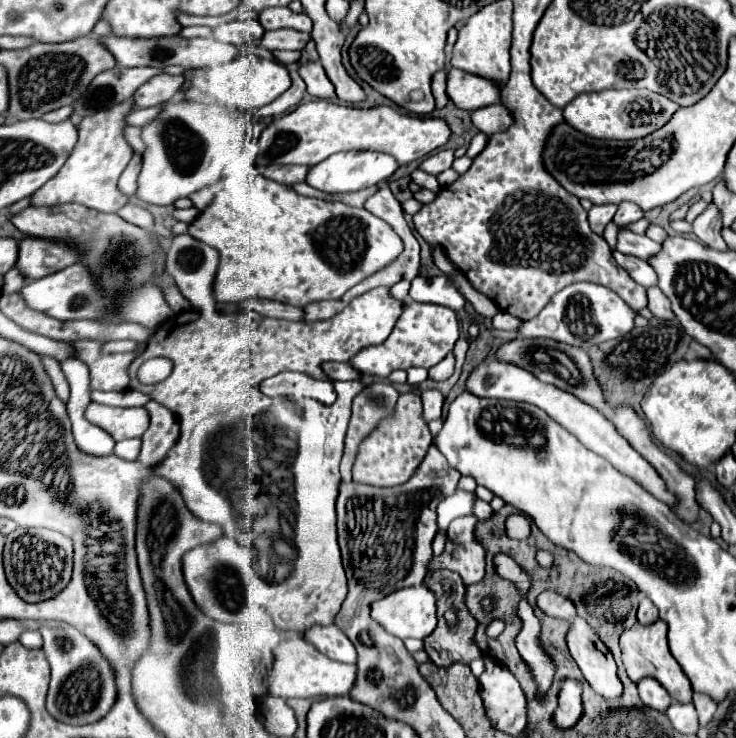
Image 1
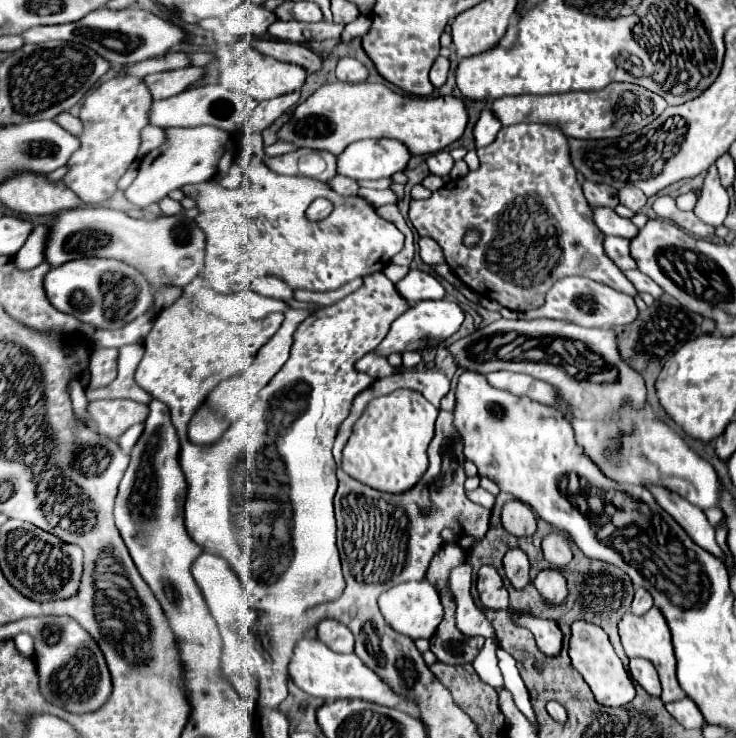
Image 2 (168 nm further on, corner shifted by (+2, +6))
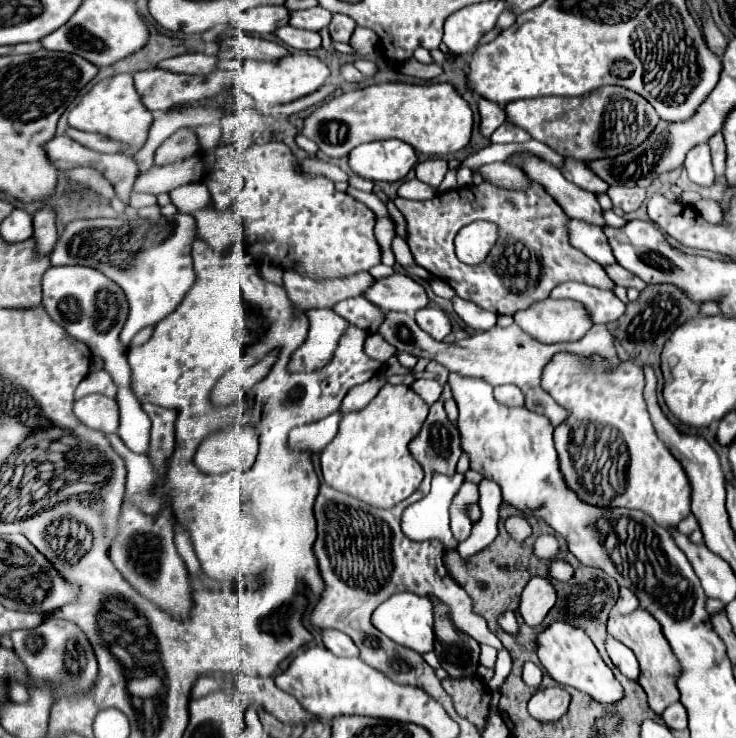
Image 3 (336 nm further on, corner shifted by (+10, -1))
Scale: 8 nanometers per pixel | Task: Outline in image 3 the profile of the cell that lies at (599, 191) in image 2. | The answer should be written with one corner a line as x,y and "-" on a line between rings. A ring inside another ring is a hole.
567,158
565,166
563,166
563,176
569,182
573,182
575,186
589,190
593,194
603,194
609,188
601,178
593,176
593,172
589,172
589,168
585,168
585,162
577,162
577,160
571,160
571,158

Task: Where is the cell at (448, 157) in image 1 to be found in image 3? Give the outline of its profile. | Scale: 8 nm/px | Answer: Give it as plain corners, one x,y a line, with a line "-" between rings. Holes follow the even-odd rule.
425,158
415,168
417,178
429,186
439,186
447,174
447,160
445,158

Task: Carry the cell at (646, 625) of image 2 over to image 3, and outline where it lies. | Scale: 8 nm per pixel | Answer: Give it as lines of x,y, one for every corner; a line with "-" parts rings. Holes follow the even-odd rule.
639,608
637,612
633,612
629,616
619,616
619,614
609,616
607,634
635,652
635,656
637,656
637,660
641,664
641,680
639,680
639,684
647,692
649,706
651,706
651,710
655,714
661,714
669,704
679,700
675,680
677,680
677,672
681,672
681,666
677,664
677,658
673,656
673,650
671,650
669,642
665,640
659,622
647,610

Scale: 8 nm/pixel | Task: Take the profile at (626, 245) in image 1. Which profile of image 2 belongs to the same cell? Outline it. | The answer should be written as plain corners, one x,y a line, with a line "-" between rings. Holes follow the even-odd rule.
591,207
591,213
593,213
595,225
605,235
617,235
617,237
625,237
625,239
633,239
637,235
637,227
631,223
631,219
619,217
613,209
605,209
605,207
593,209

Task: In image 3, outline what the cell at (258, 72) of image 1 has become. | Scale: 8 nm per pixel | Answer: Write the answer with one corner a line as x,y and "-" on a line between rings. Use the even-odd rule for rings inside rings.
289,54
285,60
277,62
255,62
255,60
245,60
241,68
237,70
235,86
243,88
255,102
267,102
267,104
287,104
293,102
319,86
323,86
329,78
329,68
307,54

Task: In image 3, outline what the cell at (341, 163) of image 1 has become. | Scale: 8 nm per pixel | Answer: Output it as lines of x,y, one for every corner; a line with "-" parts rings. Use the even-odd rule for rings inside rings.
401,140
367,142
349,152
349,168
367,180
397,182
415,166
417,154

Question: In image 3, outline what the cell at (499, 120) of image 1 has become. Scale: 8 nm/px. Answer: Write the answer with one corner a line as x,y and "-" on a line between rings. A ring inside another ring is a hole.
601,86
599,90
593,90
581,98
545,96
545,98
533,98
533,100
515,100
505,106
505,116
507,116
505,118
507,122
523,128
531,138
547,144
561,156
573,158
573,160
597,160
601,156
617,156
621,152
627,152
629,148
639,146
659,122
655,108
647,100
643,100
641,96
621,86

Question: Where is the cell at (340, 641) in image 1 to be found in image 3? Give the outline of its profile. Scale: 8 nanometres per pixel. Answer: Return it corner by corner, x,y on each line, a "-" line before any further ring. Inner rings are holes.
323,630
321,638
323,638
325,648
331,650
335,656
339,656
339,658
359,658
357,646
353,644
353,640
347,634
343,634
339,630

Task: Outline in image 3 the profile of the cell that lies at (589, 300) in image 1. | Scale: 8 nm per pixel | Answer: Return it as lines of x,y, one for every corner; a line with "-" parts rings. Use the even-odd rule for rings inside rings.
579,282
559,284
557,288
553,288
551,298
555,298
555,300
567,298
567,300
581,302
587,308
589,318
591,318
593,324
615,322
625,312
625,304
615,296
615,292
585,286
585,284
579,284

